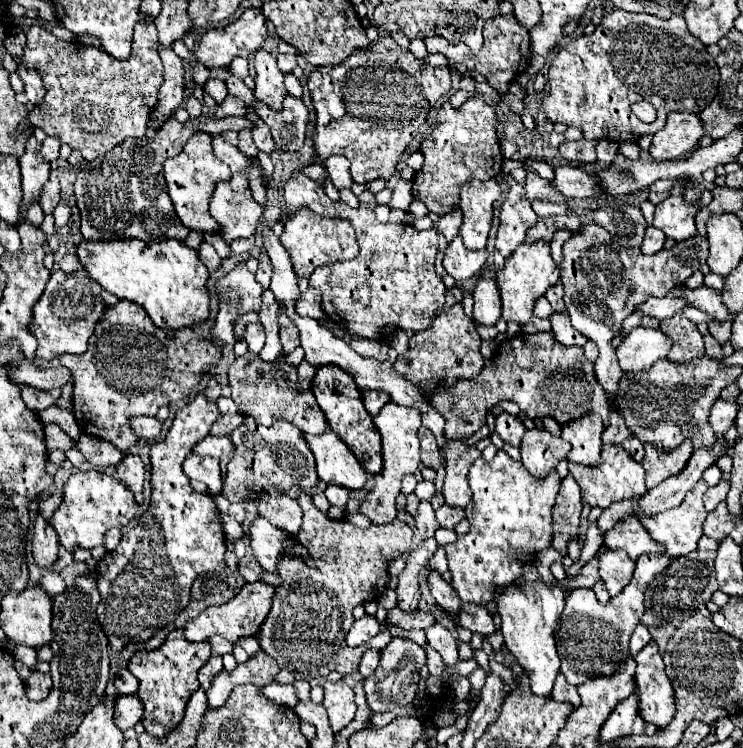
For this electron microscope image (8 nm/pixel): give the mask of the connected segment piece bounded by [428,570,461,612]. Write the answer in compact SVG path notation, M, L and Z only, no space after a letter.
M434 570L428 572L428 588L430 588L430 594L434 596L434 600L442 608L446 608L450 612L456 612L456 608L460 608L461 599L454 592L454 588L438 572L434 572Z

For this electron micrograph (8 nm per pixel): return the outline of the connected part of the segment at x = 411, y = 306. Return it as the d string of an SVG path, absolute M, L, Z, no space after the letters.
M304 174L290 176L290 180L284 186L284 200L288 206L288 216L292 216L292 212L296 212L296 208L306 206L306 208L314 210L316 214L320 214L322 218L348 220L352 224L352 228L356 230L356 236L360 242L358 256L348 262L320 266L310 276L310 288L318 288L322 292L322 298L324 298L322 310L326 312L326 316L332 322L340 324L340 328L344 328L344 332L350 332L350 334L356 334L356 336L368 338L368 340L390 340L396 330L422 332L424 328L432 326L432 320L436 318L438 310L442 308L444 294L446 294L446 286L444 286L442 278L434 272L434 258L438 254L438 232L434 228L426 230L426 232L418 232L410 224L406 224L406 226L404 224L382 224L374 216L376 200L374 200L374 194L370 194L368 190L364 194L360 194L360 206L356 210L352 210L344 202L332 202L326 196L326 192Z

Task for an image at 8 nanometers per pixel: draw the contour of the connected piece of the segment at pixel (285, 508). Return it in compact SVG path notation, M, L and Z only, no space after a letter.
M264 496L264 500L256 500L256 508L270 524L288 530L290 534L298 534L302 526L302 510L296 500L284 496Z

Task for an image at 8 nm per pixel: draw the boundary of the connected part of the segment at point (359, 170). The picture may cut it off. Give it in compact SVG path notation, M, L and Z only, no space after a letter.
M380 36L368 52L354 52L344 64L332 68L316 68L308 76L308 90L316 110L314 128L314 148L318 158L324 162L332 154L342 154L350 160L352 180L358 184L368 184L376 178L388 180L396 172L396 164L404 150L416 136L418 128L426 122L432 106L450 90L450 70L424 66L422 60L402 46L398 46L390 36Z

